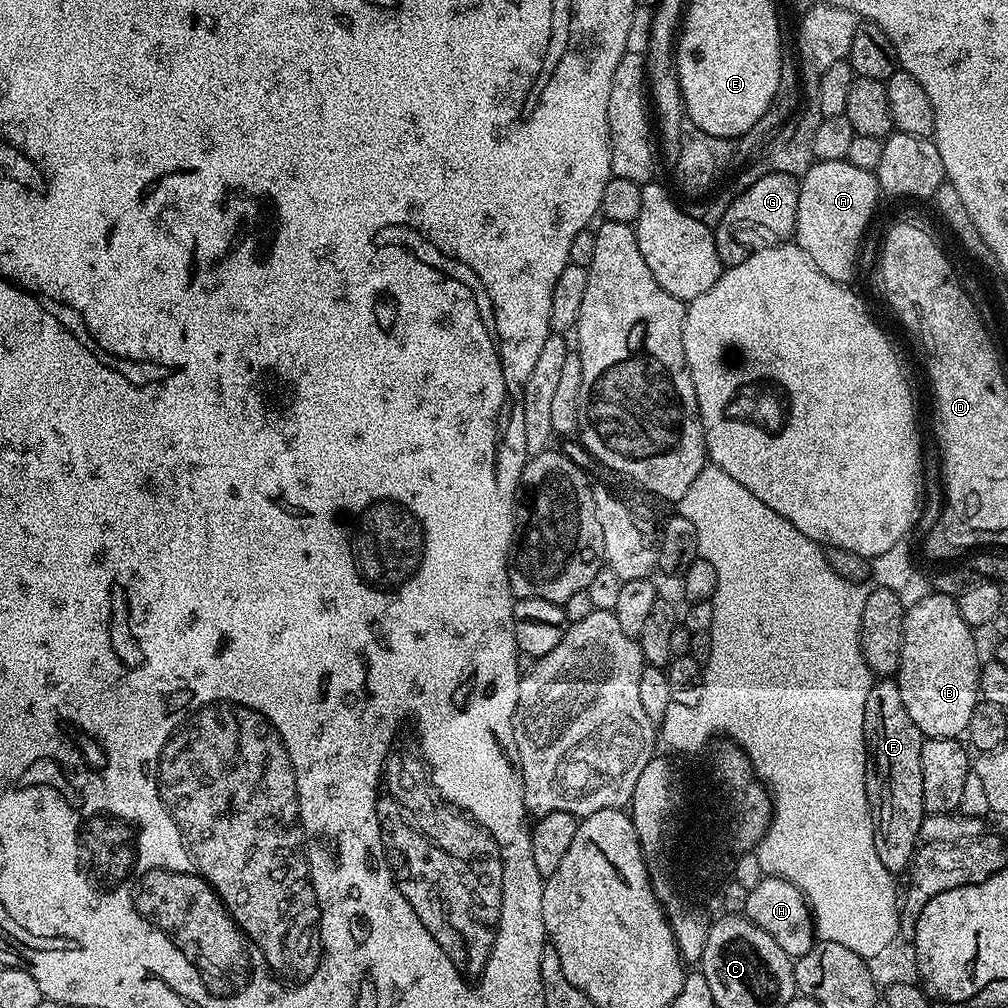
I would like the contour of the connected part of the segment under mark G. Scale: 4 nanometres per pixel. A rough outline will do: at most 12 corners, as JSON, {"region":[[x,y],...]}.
{"region":[[766,174],[714,225],[725,269],[793,239],[800,180]]}

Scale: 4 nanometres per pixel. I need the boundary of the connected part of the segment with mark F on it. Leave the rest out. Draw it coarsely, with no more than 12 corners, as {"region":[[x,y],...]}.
{"region":[[895,679],[866,694],[876,853],[909,871],[926,815],[925,739]]}

